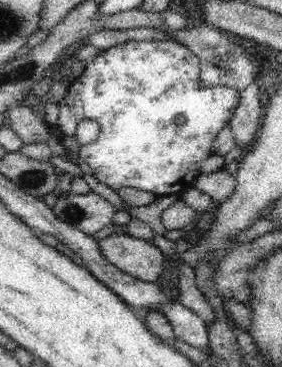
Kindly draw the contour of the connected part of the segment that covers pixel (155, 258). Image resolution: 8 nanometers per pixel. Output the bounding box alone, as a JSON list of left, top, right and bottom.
[96,232,165,283]

